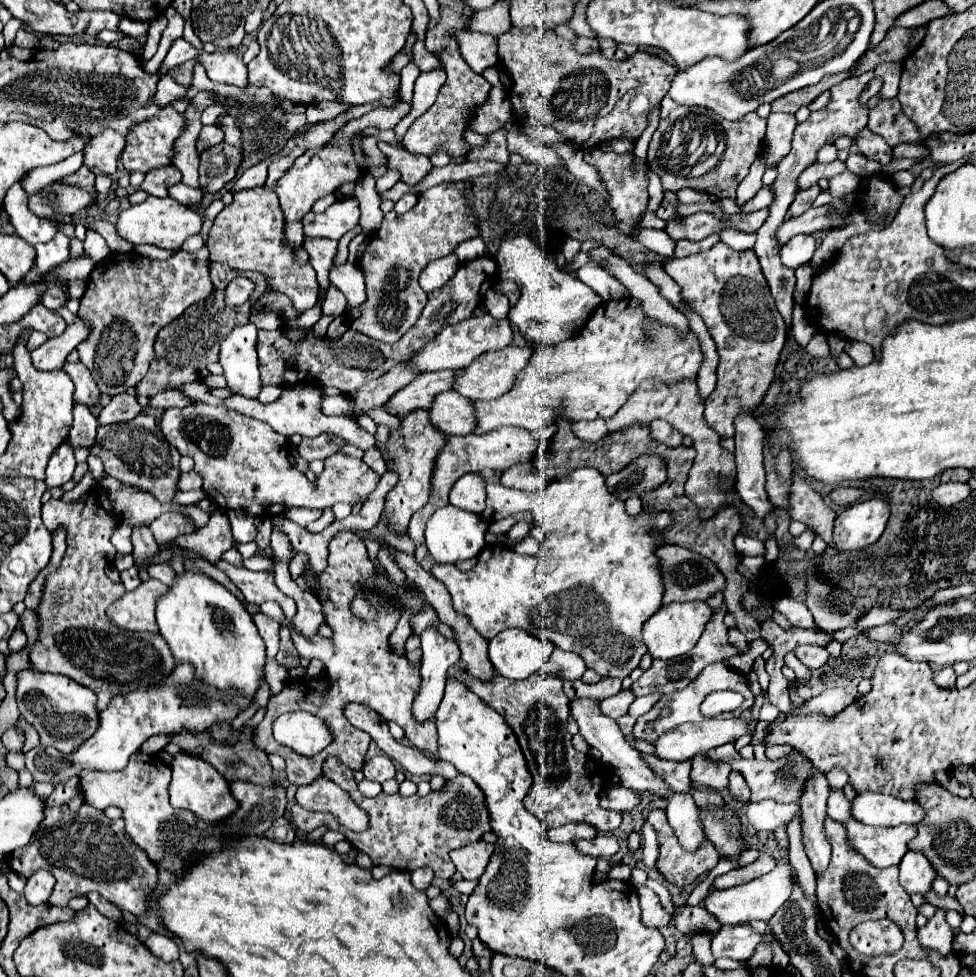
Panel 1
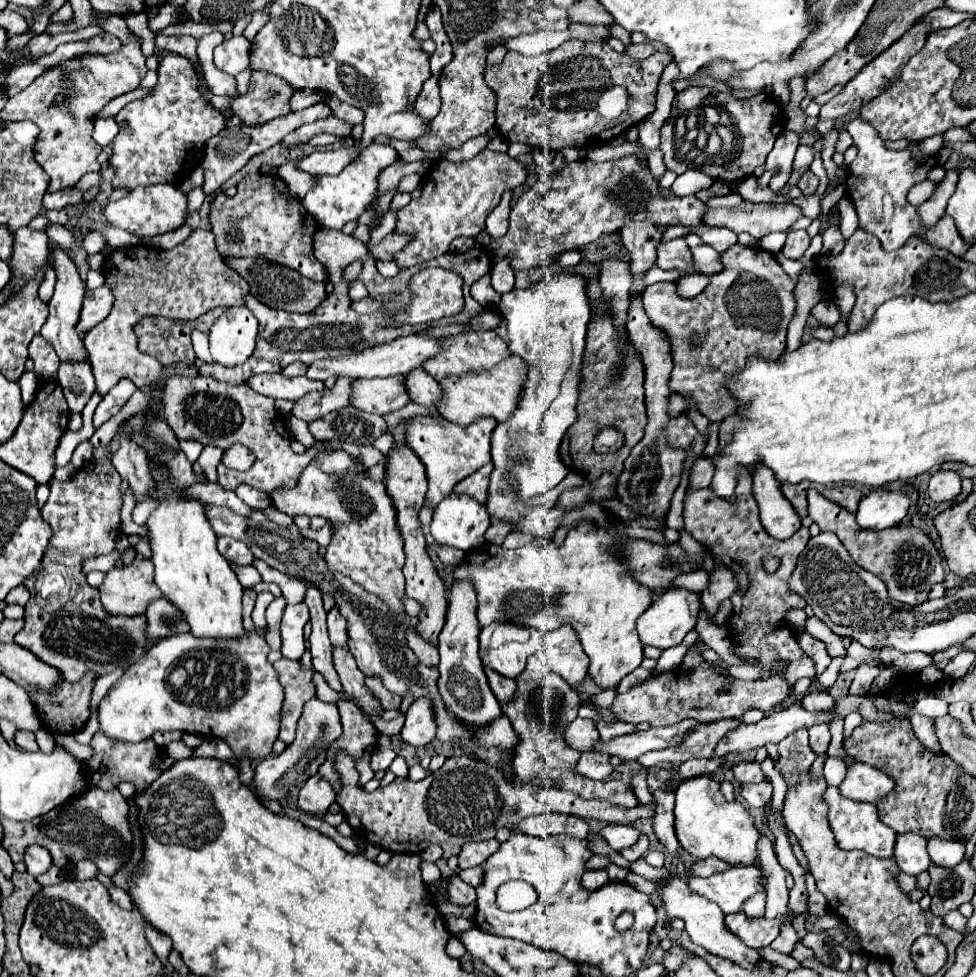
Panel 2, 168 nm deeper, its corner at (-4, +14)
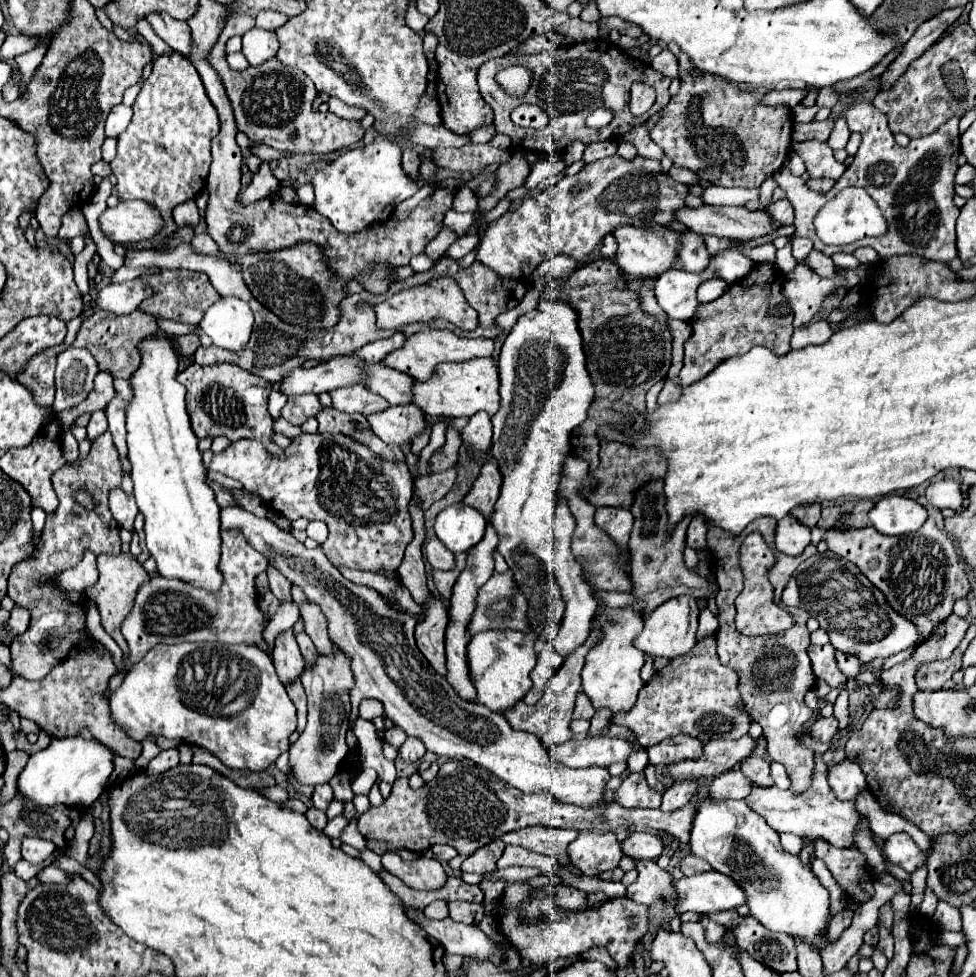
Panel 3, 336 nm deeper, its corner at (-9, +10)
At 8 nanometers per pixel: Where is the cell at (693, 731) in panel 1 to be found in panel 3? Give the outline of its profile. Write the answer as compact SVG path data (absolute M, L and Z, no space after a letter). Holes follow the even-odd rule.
M605 736L569 740L565 744L549 748L549 756L569 768L587 768L587 766L607 768L609 764L623 762L631 756L631 742Z

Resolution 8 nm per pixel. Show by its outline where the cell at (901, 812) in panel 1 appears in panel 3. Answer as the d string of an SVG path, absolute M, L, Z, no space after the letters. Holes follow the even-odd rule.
M849 760L829 768L829 786L841 800L855 800L863 790L867 790L865 772Z

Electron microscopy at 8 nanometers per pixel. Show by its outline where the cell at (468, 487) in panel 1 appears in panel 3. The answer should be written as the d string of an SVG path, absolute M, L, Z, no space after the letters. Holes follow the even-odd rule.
M487 462L481 466L479 478L473 482L463 502L477 508L487 518L493 512L493 504L499 496L499 490L501 490L501 472L495 462Z

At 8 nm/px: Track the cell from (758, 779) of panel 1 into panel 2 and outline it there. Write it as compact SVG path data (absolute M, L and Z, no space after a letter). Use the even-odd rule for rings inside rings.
M720 720L716 724L698 724L692 730L688 730L688 734L684 736L684 740L680 742L680 746L672 746L670 750L656 750L656 752L648 752L644 756L640 756L636 762L642 768L654 768L654 766L662 766L666 762L672 764L682 764L690 758L710 758L718 740L724 738L724 734L728 734L732 728L736 728L742 720Z

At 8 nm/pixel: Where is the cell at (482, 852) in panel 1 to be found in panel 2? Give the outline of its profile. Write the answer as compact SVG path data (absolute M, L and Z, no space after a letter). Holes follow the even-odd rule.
M496 838L484 840L484 842L468 842L468 844L464 844L462 850L460 850L460 854L458 854L460 870L484 864L486 858L492 856L498 850L498 846L500 846L500 842Z

